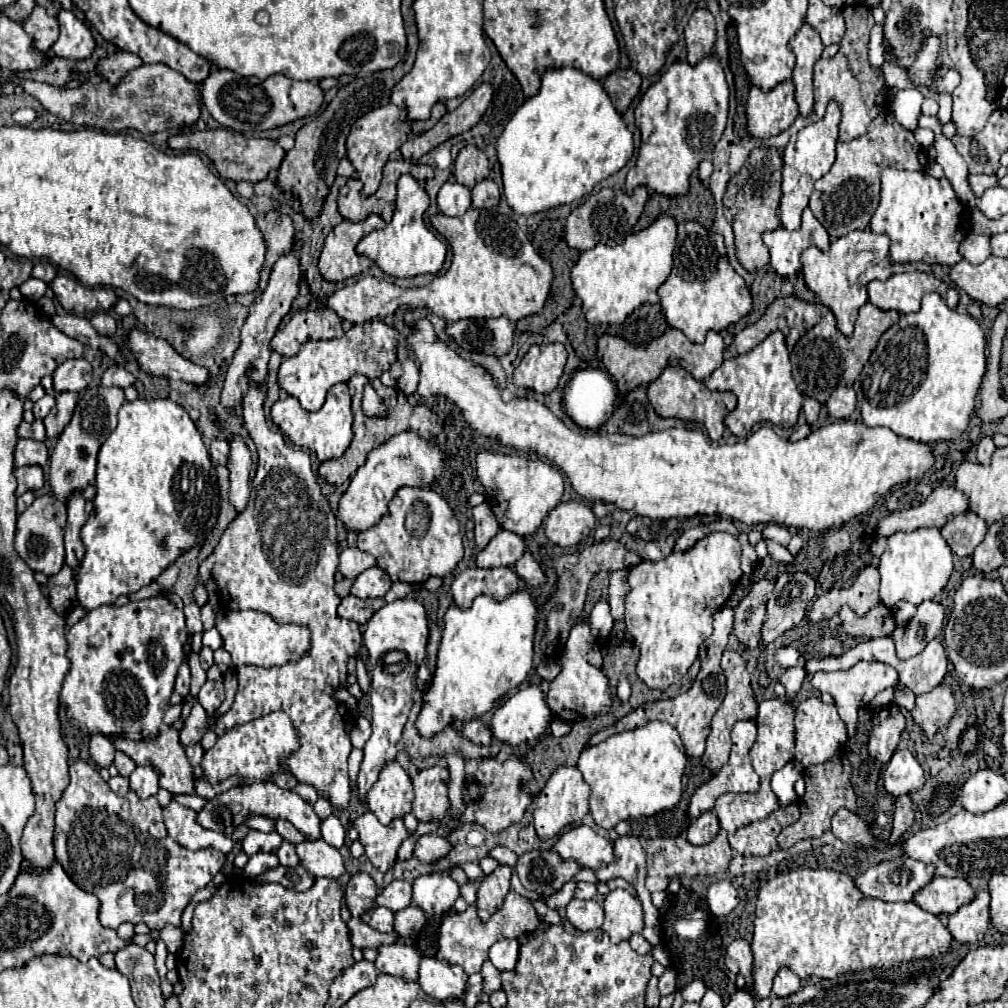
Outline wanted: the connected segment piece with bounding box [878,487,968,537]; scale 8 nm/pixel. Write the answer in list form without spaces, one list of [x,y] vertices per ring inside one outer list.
[[[936,487],[918,507],[894,511],[878,525],[878,535],[890,537],[896,531],[914,531],[918,527],[944,527],[956,515],[968,511],[968,497],[954,487]]]

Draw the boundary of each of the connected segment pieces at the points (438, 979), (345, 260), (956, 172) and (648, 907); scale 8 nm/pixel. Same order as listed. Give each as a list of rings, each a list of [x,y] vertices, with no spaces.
[[[428,957],[420,961],[418,983],[422,991],[432,999],[440,999],[440,1001],[450,997],[462,999],[466,989],[466,979],[468,975],[458,965],[450,965],[446,961],[428,959]]]
[[[368,215],[364,221],[348,221],[344,219],[340,225],[336,225],[330,235],[326,237],[318,269],[324,279],[328,281],[342,281],[354,275],[360,275],[364,271],[360,263],[360,255],[356,253],[358,241],[374,231],[384,229],[386,223],[380,215]]]
[[[922,115],[918,121],[920,127],[928,127],[934,131],[934,151],[936,151],[936,163],[944,169],[946,179],[950,181],[950,185],[954,187],[958,199],[962,201],[962,205],[974,209],[976,207],[976,195],[968,183],[968,169],[966,169],[966,161],[958,155],[958,151],[954,149],[954,143],[942,133],[942,123],[938,117],[934,115]]]
[[[622,835],[618,837],[618,841],[614,843],[614,855],[616,861],[606,865],[606,869],[596,871],[598,881],[608,881],[614,877],[622,877],[626,879],[630,885],[634,885],[634,889],[638,891],[638,897],[642,901],[644,907],[644,921],[648,927],[658,925],[658,909],[652,905],[650,901],[650,893],[644,887],[644,879],[646,879],[646,851],[640,843],[640,839],[636,835]]]

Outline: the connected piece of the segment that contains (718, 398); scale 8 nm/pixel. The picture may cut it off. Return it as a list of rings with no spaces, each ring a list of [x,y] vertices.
[[[666,367],[656,381],[648,385],[648,399],[660,417],[680,417],[704,423],[710,439],[718,441],[724,433],[724,417],[728,413],[722,391],[710,391],[704,381],[694,379],[684,367]]]

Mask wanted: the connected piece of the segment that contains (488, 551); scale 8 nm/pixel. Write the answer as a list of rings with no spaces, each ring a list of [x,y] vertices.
[[[500,529],[492,541],[486,545],[486,549],[480,551],[480,555],[476,557],[476,565],[478,567],[512,567],[526,551],[526,543],[520,535]]]

